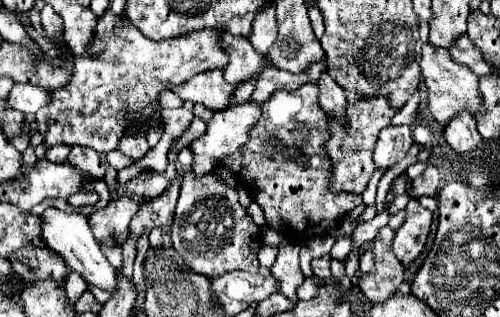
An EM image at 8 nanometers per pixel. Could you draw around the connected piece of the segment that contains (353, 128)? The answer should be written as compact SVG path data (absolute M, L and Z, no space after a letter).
M375 95L375 99L359 99L355 107L347 103L345 111L345 121L341 123L335 115L327 115L327 127L329 127L329 139L325 141L325 153L327 159L331 161L331 179L329 179L329 191L331 193L355 193L361 195L375 171L375 161L373 161L373 151L377 145L377 135L383 127L391 125L391 119L395 117L395 107L387 103L381 95Z

